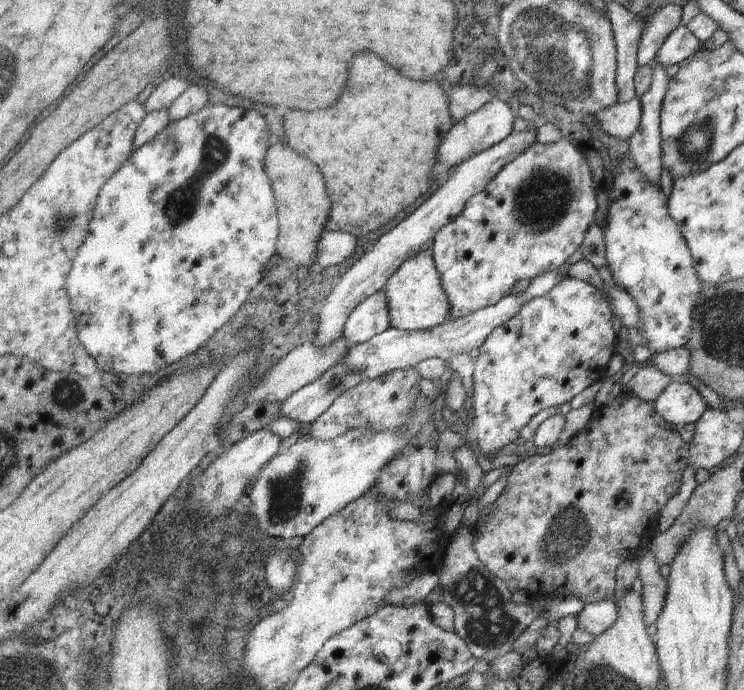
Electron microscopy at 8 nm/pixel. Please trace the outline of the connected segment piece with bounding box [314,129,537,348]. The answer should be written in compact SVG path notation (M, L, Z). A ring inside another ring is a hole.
M520 129L513 132L507 140L491 146L490 150L485 150L485 152L469 158L467 162L463 162L455 170L452 170L449 177L441 181L440 187L436 192L415 209L410 216L406 216L395 228L379 237L374 242L371 252L363 254L341 276L341 279L337 280L331 296L318 307L319 330L317 330L315 344L325 348L325 346L331 346L335 340L339 340L339 336L344 336L344 329L353 310L361 302L371 298L373 294L384 290L387 282L389 282L389 278L400 269L401 264L405 260L432 249L437 232L461 216L466 208L466 203L475 194L483 192L507 164L511 164L521 154L530 150L536 140L537 129Z

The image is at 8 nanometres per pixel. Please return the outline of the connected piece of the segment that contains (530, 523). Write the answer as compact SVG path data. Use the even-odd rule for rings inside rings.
M625 390L611 404L594 409L583 430L577 432L573 438L569 438L567 444L557 445L549 454L543 454L543 456L541 454L534 455L530 452L522 462L510 469L507 484L493 504L494 512L488 516L483 516L483 518L478 518L477 524L475 524L475 551L480 562L485 564L494 576L501 578L513 593L525 590L531 596L539 594L539 590L533 588L533 578L537 574L539 584L543 584L541 578L553 580L553 584L565 582L561 586L567 586L567 597L569 599L575 598L583 605L601 600L614 600L617 566L625 558L637 559L636 553L642 549L647 549L649 540L655 538L655 534L658 533L655 528L659 512L666 502L679 491L680 479L684 468L687 466L688 444L683 442L677 431L663 428L657 424L658 422L659 419L653 409L653 401L645 402L645 400L641 400L635 394Z

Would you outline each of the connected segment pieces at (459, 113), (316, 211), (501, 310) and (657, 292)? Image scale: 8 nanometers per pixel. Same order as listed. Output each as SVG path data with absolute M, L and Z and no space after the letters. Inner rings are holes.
M457 86L449 92L451 115L457 121L464 120L497 97L497 86Z
M286 141L271 146L267 151L266 164L278 203L278 255L282 259L291 260L300 270L311 270L316 266L319 240L326 230L334 205L330 200L324 172L309 158L293 150Z
M558 268L557 270L543 272L531 281L531 287L523 296L511 294L499 300L498 304L477 310L475 313L469 313L463 318L457 318L457 320L449 319L443 324L435 326L434 329L409 332L391 327L386 332L371 338L368 342L363 342L363 344L357 346L353 345L343 363L349 366L353 372L357 370L359 374L367 376L367 379L377 379L397 370L414 368L419 366L422 361L434 357L448 362L457 354L473 352L475 349L480 350L495 328L510 322L513 317L519 314L523 306L527 306L527 303L531 300L550 294L557 284L561 284L565 280L565 277L567 277L567 274L560 273Z
M629 158L621 162L612 162L612 180L609 188L607 202L607 216L605 216L605 230L603 230L603 248L605 249L605 264L607 275L611 277L618 289L625 290L639 308L639 334L645 340L645 348L650 353L664 352L680 348L687 343L689 326L691 326L691 310L699 296L699 284L693 266L689 250L681 233L677 231L675 224L671 221L665 198L658 186L651 186L639 174L637 166Z

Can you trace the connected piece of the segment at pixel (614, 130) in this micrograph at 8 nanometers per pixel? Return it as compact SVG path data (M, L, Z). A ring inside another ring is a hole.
M631 98L628 102L619 102L603 108L593 114L595 126L612 138L628 140L635 133L640 122L640 100Z

